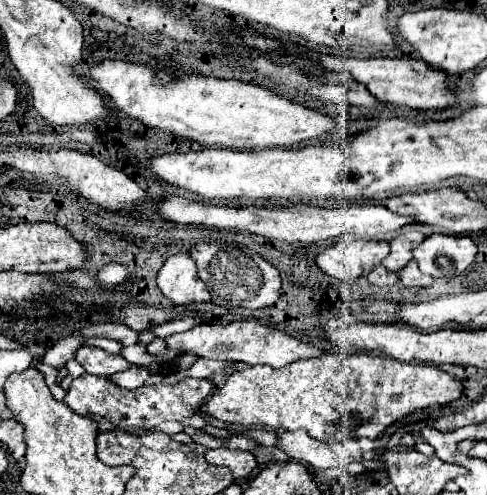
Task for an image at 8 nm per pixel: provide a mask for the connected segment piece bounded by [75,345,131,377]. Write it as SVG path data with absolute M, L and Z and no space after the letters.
M87 345L77 349L75 359L85 367L87 373L103 375L103 377L109 377L119 371L127 371L131 367L127 359L117 359L115 355L109 355L99 347L87 347Z

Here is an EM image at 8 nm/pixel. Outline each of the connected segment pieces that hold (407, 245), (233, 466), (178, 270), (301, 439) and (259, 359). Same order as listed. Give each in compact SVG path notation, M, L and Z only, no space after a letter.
M393 239L391 241L391 251L389 255L383 259L383 265L389 271L397 271L399 267L403 267L409 259L411 259L411 249L415 247L413 241L407 239Z
M227 447L205 451L205 461L231 469L235 479L247 479L257 467L257 461L249 451L231 451Z
M189 253L171 255L157 273L157 287L173 305L189 305L193 301L211 301L203 281L197 277L195 261Z
M279 433L275 447L285 449L291 459L311 465L313 469L329 469L335 465L327 443L315 441L307 437L307 433Z
M233 321L227 325L213 323L213 325L197 325L191 331L175 333L167 337L167 347L177 349L181 353L195 353L199 357L211 357L211 359L227 359L227 361L243 361L249 365L265 363L271 367L285 367L299 359L319 357L323 355L323 349L317 349L311 343L299 341L291 337L285 331L277 331L271 325L263 325L259 321Z

